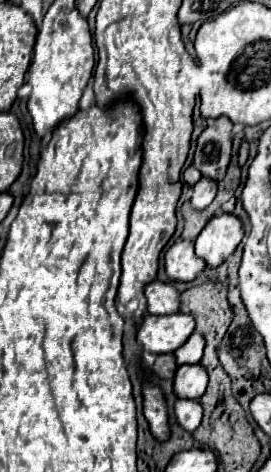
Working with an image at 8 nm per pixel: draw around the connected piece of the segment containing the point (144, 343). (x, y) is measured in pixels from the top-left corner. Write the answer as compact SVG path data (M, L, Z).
M146 314L138 326L136 342L152 354L168 354L182 346L194 330L194 318L190 314L166 314L152 316Z

